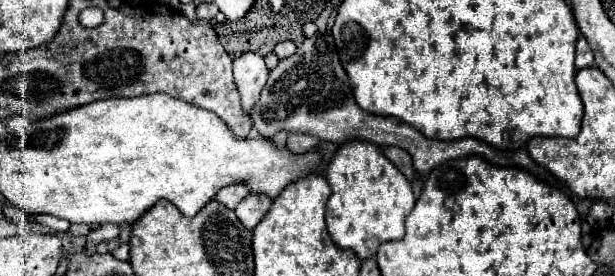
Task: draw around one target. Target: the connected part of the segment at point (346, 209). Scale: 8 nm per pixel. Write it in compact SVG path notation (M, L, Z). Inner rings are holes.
M359 138L347 140L331 156L325 178L331 186L325 220L327 230L339 248L351 248L361 260L365 260L375 256L379 244L403 238L403 224L415 206L415 196L407 178L379 146Z

